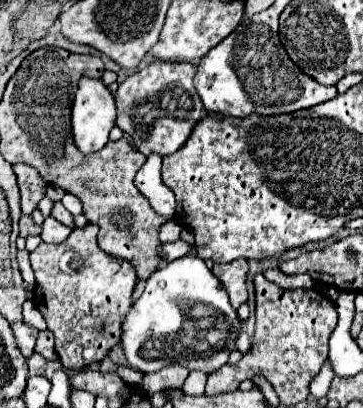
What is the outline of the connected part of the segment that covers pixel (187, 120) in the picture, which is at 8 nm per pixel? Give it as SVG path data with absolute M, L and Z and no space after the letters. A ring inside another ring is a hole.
M151 62L141 72L123 80L115 92L117 102L117 126L127 132L133 140L133 146L149 156L157 152L161 156L173 154L179 150L191 128L207 114L203 102L193 86L195 66L187 62ZM153 114L167 114L153 122Z

